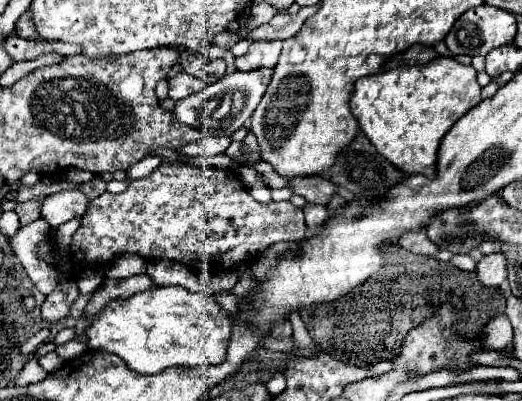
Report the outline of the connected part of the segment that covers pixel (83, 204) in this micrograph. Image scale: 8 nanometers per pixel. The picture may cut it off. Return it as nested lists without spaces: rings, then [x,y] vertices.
[[[80,189],[60,191],[48,195],[42,203],[42,219],[50,223],[52,229],[68,223],[70,219],[82,219],[88,209],[88,199]]]

